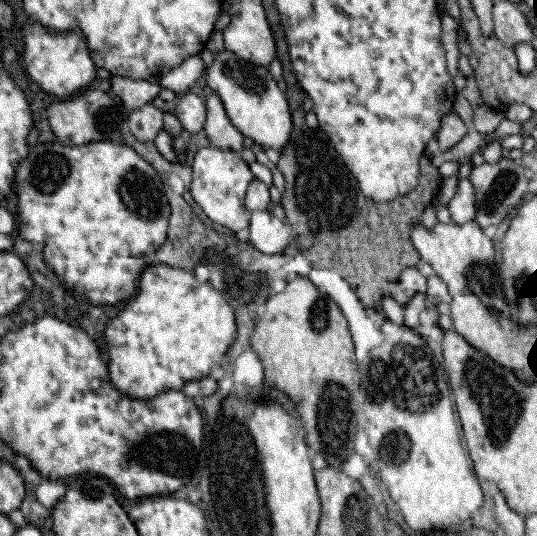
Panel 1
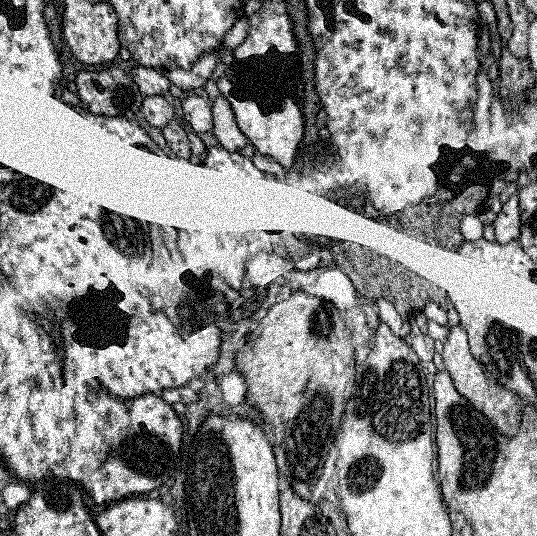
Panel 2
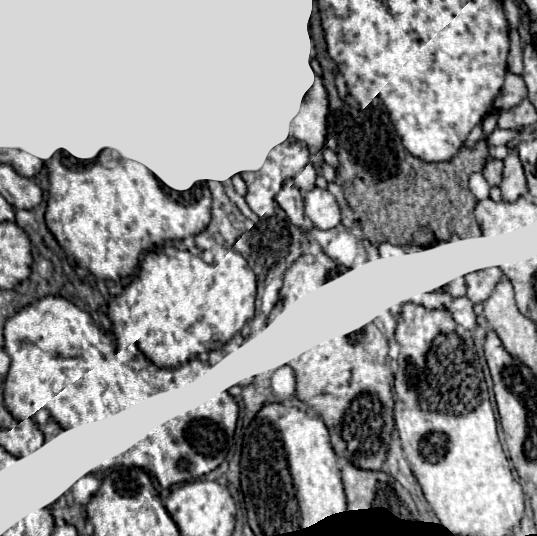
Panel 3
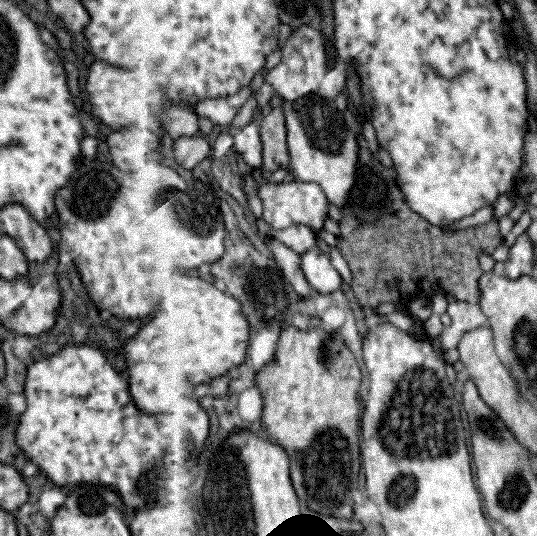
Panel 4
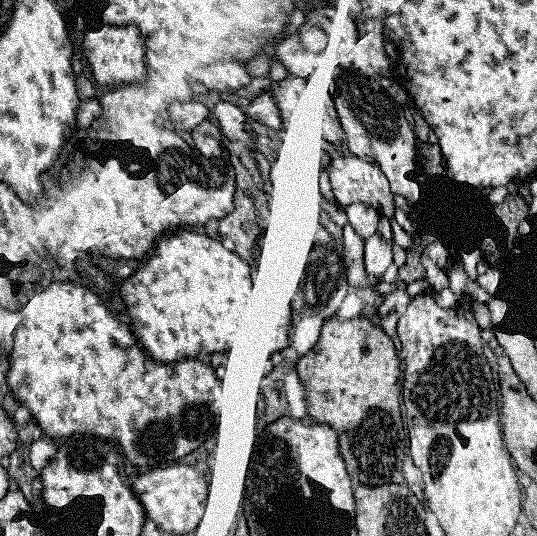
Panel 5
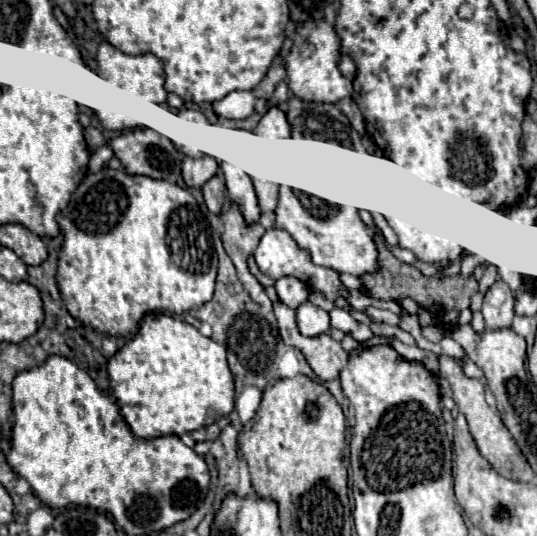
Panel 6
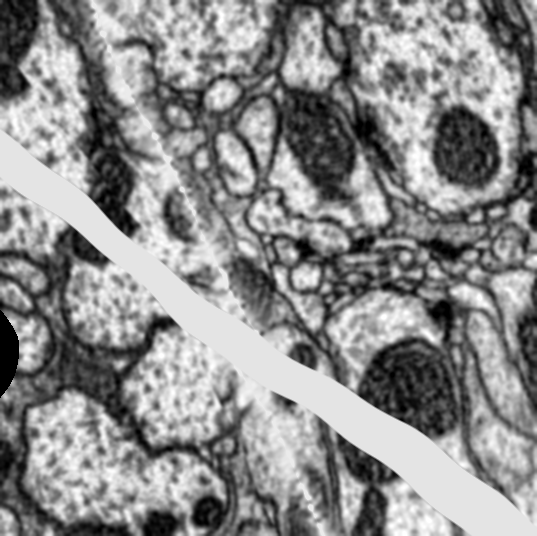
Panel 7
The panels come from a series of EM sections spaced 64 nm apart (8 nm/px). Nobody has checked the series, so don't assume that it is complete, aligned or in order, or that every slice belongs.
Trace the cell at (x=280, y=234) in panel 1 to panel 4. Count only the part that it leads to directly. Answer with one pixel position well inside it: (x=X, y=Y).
(x=320, y=274)

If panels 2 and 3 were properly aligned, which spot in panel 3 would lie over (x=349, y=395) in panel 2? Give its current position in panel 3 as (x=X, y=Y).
(x=395, y=380)

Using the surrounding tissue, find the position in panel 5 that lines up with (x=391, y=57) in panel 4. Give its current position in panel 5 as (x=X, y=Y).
(x=434, y=33)

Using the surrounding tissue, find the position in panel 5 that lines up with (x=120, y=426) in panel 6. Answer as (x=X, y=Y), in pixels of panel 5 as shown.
(x=137, y=349)

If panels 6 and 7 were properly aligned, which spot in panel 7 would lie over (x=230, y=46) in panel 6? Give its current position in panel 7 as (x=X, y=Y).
(x=217, y=31)

